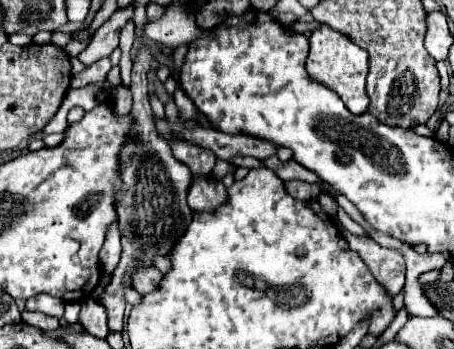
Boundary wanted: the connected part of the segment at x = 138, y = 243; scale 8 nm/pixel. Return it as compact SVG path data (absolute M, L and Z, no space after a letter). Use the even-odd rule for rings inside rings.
M142 43L134 55L134 69L132 69L132 117L136 119L136 133L138 139L124 147L120 153L120 171L124 187L118 195L118 225L122 235L122 259L112 273L112 281L106 287L102 297L102 305L108 311L108 325L110 331L122 331L122 319L126 309L124 293L132 287L132 277L140 267L154 267L156 255L170 255L176 241L186 233L194 211L186 203L188 189L194 181L190 169L172 157L172 149L168 141L158 133L154 113L148 101L148 87L146 87L146 73L150 69L158 69L158 61L152 55L150 43Z

